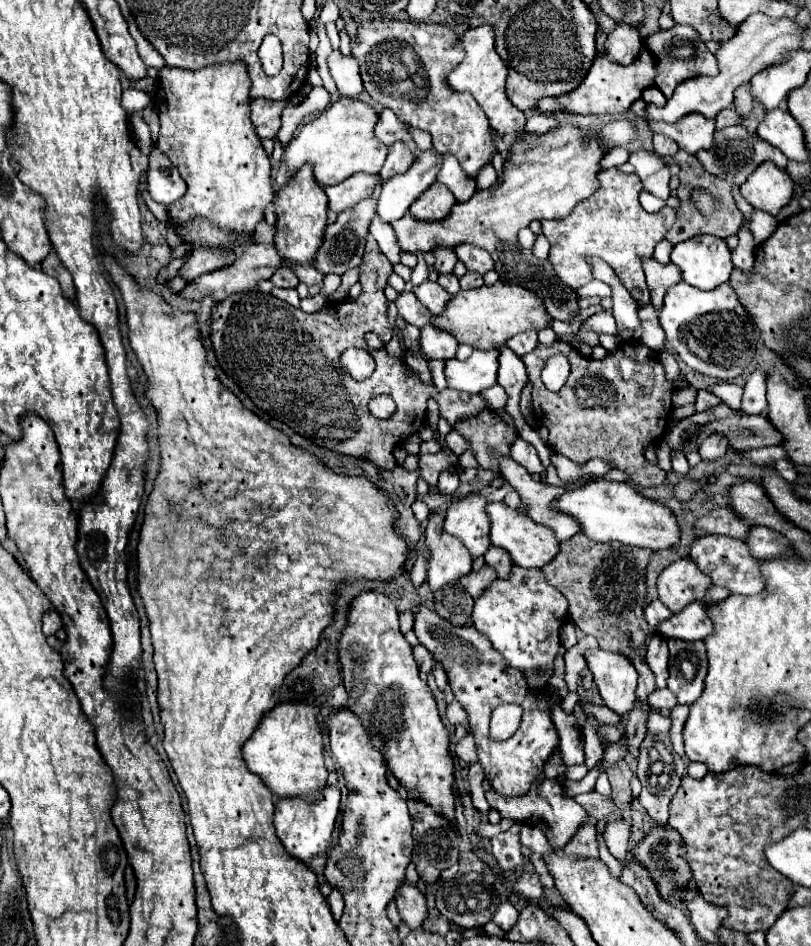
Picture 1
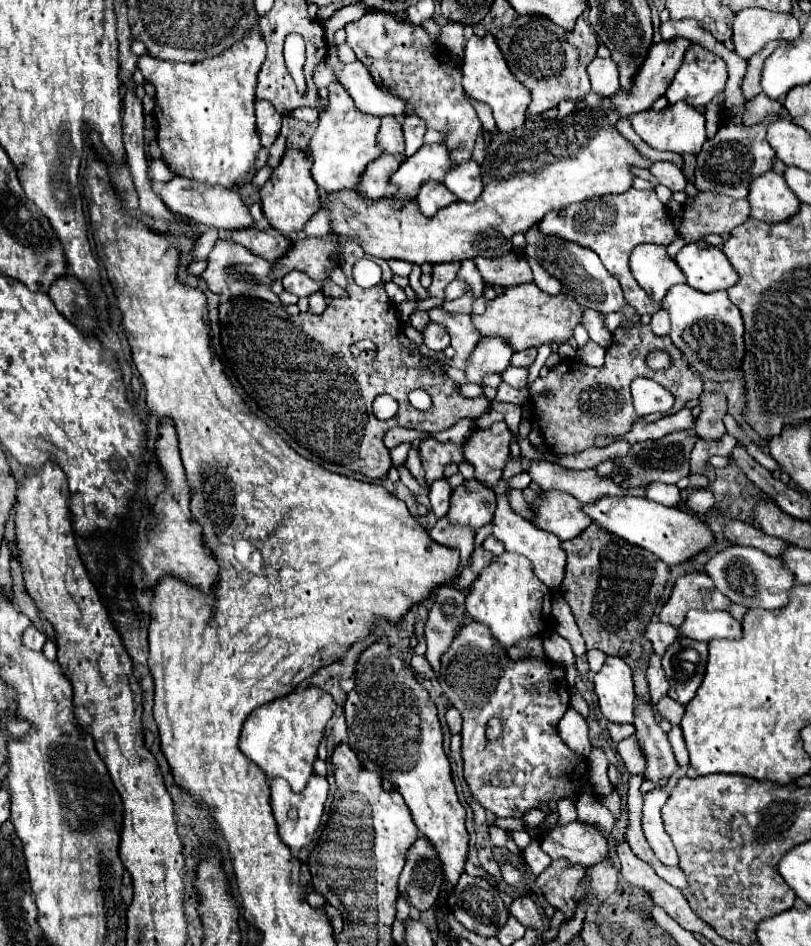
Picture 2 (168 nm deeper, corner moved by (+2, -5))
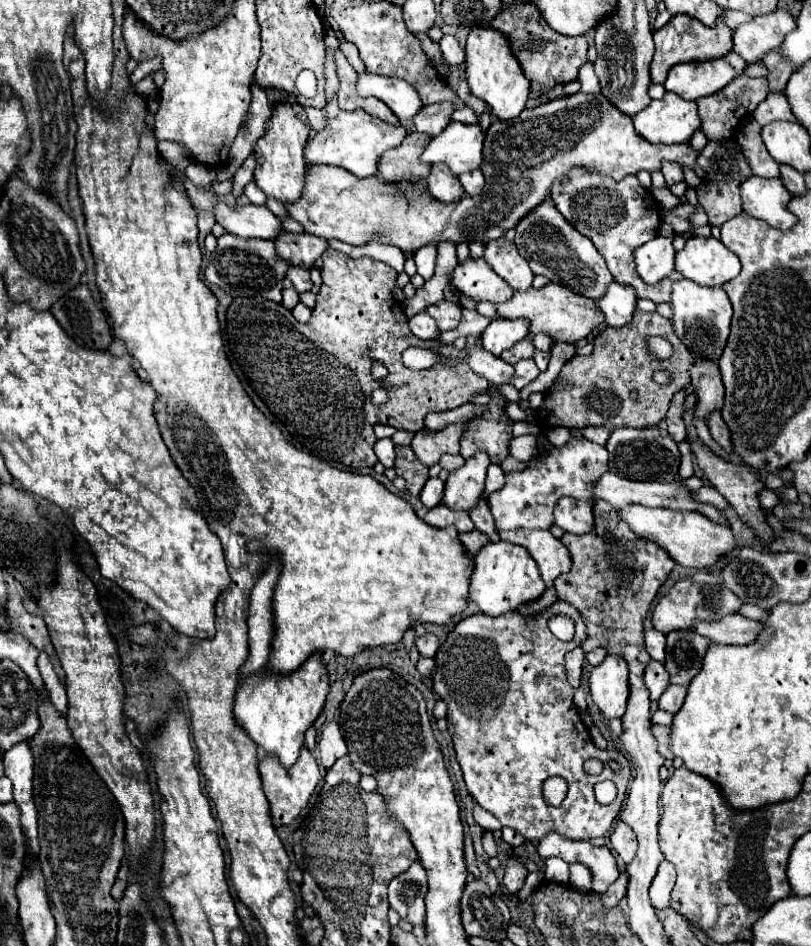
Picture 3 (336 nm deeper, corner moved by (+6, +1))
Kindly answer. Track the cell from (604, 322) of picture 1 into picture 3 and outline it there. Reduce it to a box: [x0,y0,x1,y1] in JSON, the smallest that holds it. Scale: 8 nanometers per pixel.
[598,283,636,327]

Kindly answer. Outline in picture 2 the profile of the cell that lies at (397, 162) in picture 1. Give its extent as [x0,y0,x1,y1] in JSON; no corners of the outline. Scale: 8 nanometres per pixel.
[378,117,404,153]

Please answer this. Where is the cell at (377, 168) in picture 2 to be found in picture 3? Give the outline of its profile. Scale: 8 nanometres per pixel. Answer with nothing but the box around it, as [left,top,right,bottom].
[376,133,430,183]

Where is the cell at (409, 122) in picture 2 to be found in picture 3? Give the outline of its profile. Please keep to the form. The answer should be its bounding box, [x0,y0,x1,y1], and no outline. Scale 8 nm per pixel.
[412,103,454,137]

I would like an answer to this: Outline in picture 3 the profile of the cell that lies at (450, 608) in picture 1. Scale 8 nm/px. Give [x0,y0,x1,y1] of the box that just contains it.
[416,633,440,657]

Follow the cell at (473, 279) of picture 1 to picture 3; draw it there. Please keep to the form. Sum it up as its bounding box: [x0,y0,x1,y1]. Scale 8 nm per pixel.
[426,301,462,331]

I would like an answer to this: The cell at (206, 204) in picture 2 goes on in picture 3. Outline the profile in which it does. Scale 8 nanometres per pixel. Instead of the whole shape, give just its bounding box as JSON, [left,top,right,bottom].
[214,201,282,239]

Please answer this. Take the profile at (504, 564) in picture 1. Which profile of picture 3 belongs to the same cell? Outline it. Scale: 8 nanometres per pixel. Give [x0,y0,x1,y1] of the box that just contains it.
[470,495,500,541]

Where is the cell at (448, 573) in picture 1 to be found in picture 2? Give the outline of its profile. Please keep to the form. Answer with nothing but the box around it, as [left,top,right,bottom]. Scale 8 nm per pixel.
[430,517,474,567]

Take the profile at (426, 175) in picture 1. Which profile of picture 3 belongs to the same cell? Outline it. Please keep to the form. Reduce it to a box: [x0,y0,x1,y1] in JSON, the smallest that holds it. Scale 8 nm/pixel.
[420,123,484,175]

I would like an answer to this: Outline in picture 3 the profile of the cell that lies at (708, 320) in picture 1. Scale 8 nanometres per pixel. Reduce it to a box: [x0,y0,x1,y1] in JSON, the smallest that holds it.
[672,279,732,361]

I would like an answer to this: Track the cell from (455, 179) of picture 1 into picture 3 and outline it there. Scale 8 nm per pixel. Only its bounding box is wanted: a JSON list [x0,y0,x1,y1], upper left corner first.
[458,169,484,197]

